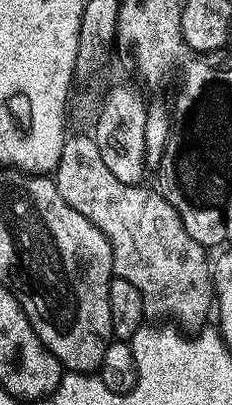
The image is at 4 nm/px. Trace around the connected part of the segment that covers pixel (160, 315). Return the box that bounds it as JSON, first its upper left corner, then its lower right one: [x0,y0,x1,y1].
[53,137,215,327]

